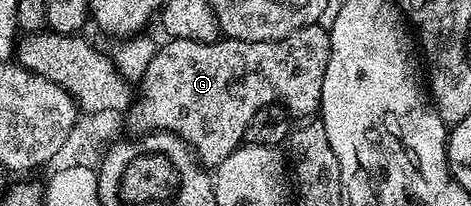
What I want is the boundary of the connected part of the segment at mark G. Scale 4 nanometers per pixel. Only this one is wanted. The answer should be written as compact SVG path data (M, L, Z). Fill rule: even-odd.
M319 24L298 28L298 32L290 32L290 36L273 42L221 37L215 42L174 38L165 43L157 49L138 81L138 93L126 111L128 126L136 136L163 132L181 138L205 168L222 164L230 152L238 149L244 142L246 124L250 124L250 116L258 108L279 102L293 116L312 116L320 109L322 76L326 76L326 64L330 60L330 33Z

